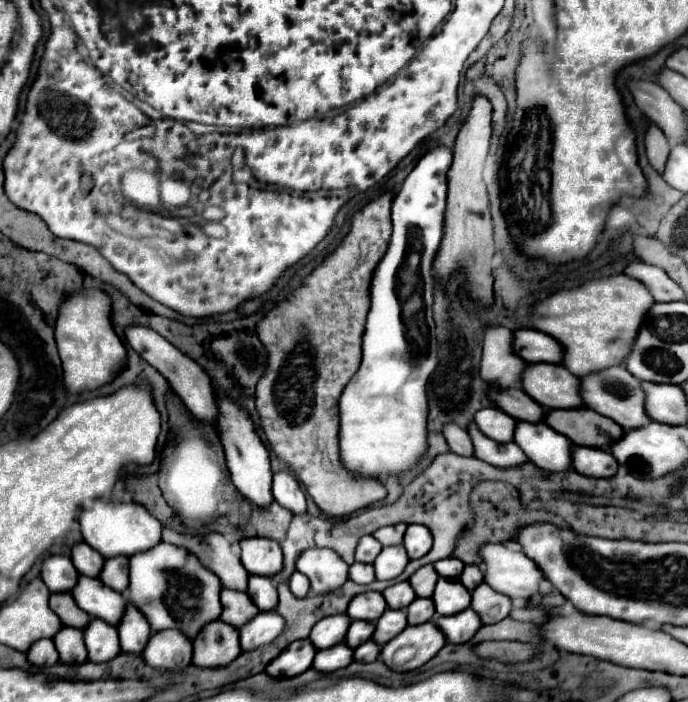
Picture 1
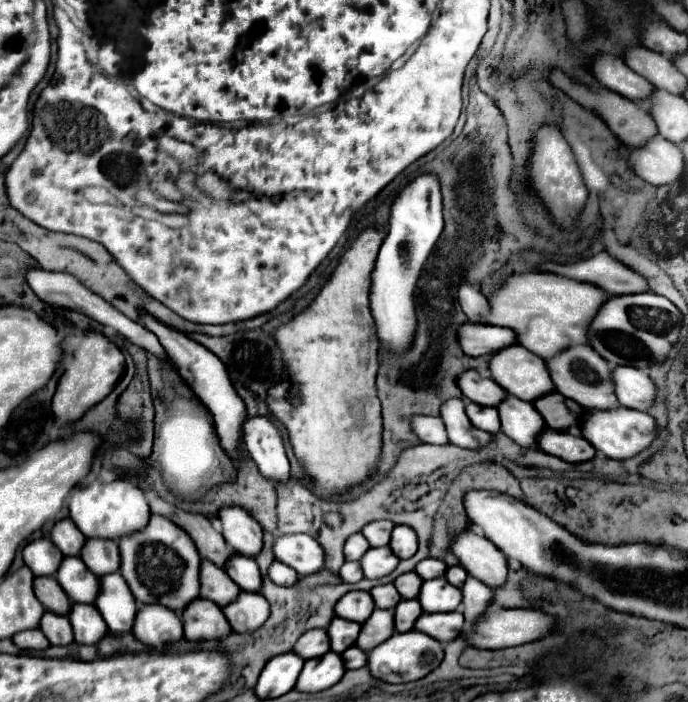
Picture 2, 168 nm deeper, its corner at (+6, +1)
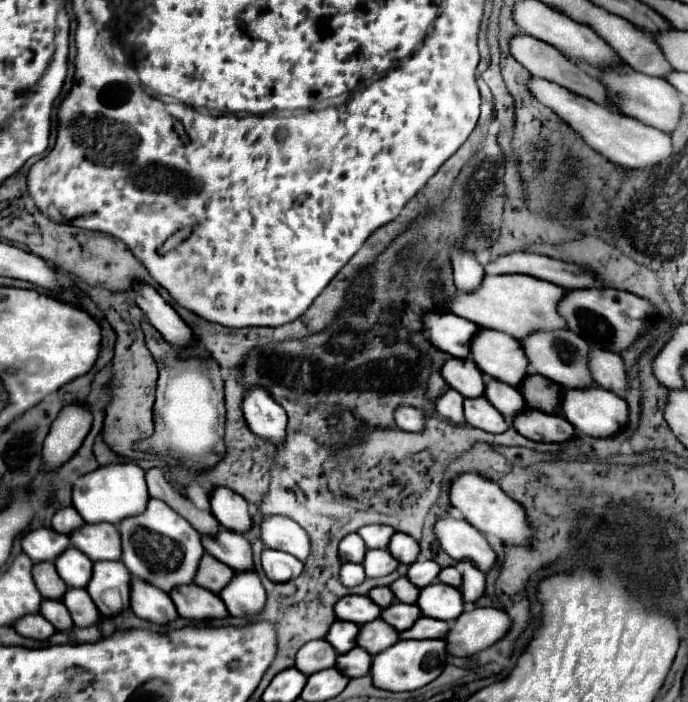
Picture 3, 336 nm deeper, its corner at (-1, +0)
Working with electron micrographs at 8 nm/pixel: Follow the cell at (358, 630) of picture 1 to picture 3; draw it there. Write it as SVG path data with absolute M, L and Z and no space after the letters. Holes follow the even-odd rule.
M336 620L332 624L332 628L328 630L328 642L336 648L338 654L344 654L348 650L352 650L356 646L356 636L358 636L360 628L354 622L344 622L344 620Z

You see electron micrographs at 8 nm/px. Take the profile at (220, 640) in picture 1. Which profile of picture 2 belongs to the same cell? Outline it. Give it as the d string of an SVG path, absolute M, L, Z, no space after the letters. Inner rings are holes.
M195 599L181 611L181 621L185 629L185 637L189 641L197 639L219 639L231 633L231 627L217 603L209 603L209 599Z

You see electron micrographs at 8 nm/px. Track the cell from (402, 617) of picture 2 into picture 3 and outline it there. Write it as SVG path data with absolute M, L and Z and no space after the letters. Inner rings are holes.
M394 602L386 610L382 610L384 620L398 628L398 632L404 632L414 626L414 622L420 618L420 608L416 604L404 604L404 602Z

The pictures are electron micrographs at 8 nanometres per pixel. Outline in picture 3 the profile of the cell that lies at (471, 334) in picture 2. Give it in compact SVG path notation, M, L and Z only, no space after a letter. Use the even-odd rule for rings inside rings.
M456 314L428 316L430 342L454 358L466 358L470 354L470 344L478 330L480 328L474 322Z

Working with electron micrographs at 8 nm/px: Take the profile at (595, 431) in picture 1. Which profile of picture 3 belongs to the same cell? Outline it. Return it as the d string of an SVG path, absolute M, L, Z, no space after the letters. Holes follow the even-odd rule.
M532 374L528 376L528 380L524 380L524 384L520 386L520 392L528 408L534 408L546 414L556 414L562 404L564 388L540 374Z

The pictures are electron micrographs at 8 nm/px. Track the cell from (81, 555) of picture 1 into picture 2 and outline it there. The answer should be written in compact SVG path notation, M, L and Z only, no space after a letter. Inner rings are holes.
M65 517L53 525L51 541L61 549L63 555L79 555L85 543L85 535L81 535L77 525L69 517Z

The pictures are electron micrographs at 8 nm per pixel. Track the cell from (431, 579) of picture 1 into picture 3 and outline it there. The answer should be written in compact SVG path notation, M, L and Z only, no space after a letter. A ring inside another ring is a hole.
M404 576L404 578L398 578L390 588L392 588L392 592L394 592L394 596L396 596L398 602L416 604L420 590L418 590L416 586L412 586L412 582L410 582L406 576Z

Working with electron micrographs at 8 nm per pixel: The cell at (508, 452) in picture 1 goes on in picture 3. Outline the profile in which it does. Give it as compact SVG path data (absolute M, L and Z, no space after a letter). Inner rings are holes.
M448 390L444 396L436 400L436 412L442 418L450 420L454 426L466 426L462 404L464 404L464 396L460 396L460 392L456 390Z

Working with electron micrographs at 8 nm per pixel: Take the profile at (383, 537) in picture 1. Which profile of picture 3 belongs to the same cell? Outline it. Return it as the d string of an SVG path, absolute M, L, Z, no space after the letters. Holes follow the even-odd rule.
M364 526L358 530L368 548L388 548L394 532L396 530L390 526Z

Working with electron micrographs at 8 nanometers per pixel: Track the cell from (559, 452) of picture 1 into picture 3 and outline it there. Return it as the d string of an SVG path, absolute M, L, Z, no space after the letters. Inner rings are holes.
M484 376L484 380L486 380L486 384L488 384L488 392L484 392L484 396L492 402L492 406L494 406L508 422L512 422L518 414L522 414L522 412L526 410L524 396L522 396L516 388L508 386L508 384L500 382L500 380L492 380L490 376Z

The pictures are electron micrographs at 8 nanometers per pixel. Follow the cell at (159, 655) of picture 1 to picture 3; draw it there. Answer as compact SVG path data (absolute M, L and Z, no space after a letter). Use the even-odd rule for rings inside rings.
M140 580L132 582L132 612L154 624L168 624L178 618L170 596L158 588L152 588L150 584L140 584Z

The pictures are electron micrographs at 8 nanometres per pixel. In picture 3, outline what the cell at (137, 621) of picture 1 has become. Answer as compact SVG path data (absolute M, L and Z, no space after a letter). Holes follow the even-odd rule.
M122 562L94 564L92 580L86 590L102 616L114 616L123 608L124 612L128 612L130 592L132 592L132 574L128 572L128 568L124 568Z

